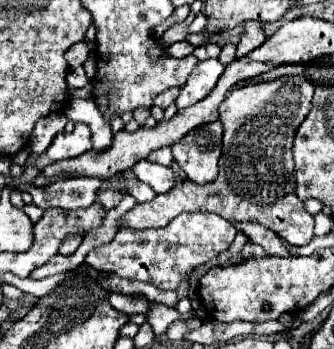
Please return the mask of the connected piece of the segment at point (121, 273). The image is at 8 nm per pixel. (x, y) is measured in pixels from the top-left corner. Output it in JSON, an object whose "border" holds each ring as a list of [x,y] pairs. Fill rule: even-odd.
{"border":[[[182,213],[162,229],[120,229],[108,245],[90,251],[84,263],[100,273],[114,273],[122,279],[144,281],[166,291],[176,289],[198,265],[210,261],[220,251],[226,251],[236,233],[236,227],[216,213]]]}

